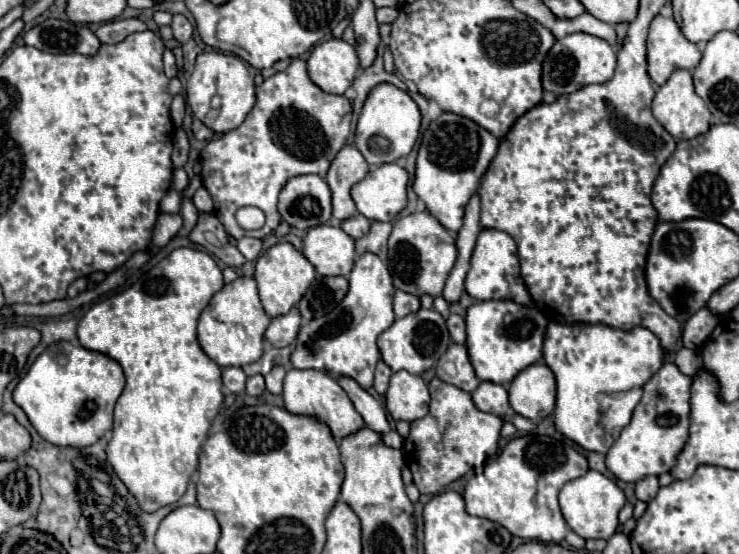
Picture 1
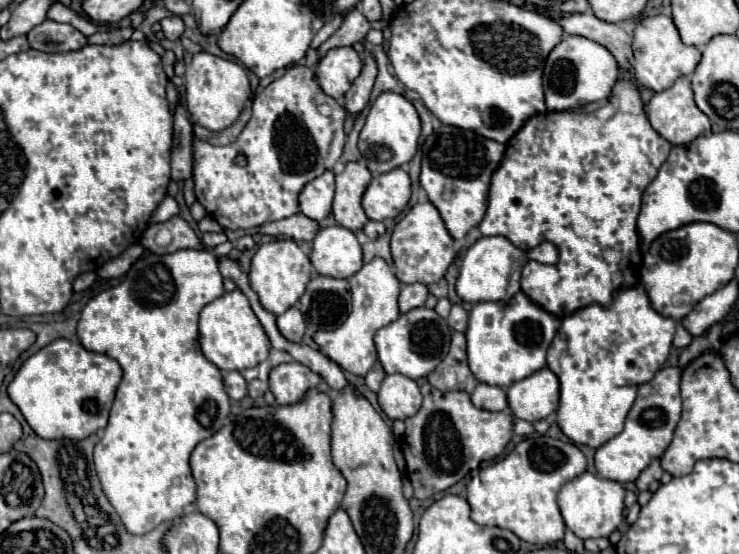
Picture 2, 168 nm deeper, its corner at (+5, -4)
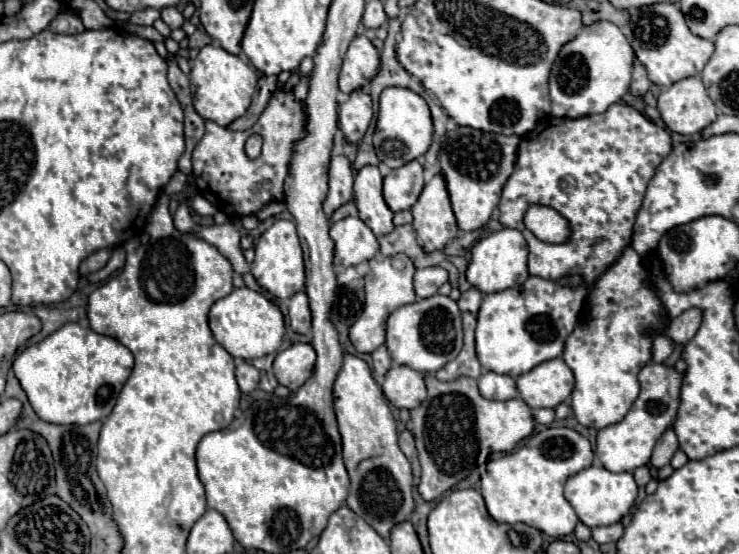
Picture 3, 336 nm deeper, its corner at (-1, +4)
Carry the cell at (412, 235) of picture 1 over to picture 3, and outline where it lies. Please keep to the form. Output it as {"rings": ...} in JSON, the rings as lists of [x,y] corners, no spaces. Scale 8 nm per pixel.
{"rings":[[[435,174],[433,180],[423,188],[421,196],[411,206],[411,214],[413,230],[423,252],[427,254],[443,250],[451,240],[455,240],[459,232],[441,174]]]}

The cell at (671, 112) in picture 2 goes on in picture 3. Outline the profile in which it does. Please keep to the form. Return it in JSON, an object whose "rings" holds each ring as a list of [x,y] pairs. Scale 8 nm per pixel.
{"rings":[[[699,76],[683,78],[683,80],[675,82],[673,86],[665,88],[659,94],[659,98],[657,98],[657,110],[659,110],[665,126],[671,132],[677,132],[677,134],[695,134],[695,132],[701,132],[703,128],[707,128],[711,122],[717,120],[715,104],[709,100],[709,96],[707,96]]]}

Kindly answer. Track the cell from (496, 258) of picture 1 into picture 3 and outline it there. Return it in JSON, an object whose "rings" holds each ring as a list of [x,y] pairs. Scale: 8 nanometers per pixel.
{"rings":[[[503,228],[499,232],[493,232],[485,238],[481,238],[473,248],[471,248],[471,262],[467,266],[467,282],[475,286],[483,294],[491,292],[501,292],[507,288],[513,288],[521,284],[529,274],[527,274],[527,242],[521,232]]]}

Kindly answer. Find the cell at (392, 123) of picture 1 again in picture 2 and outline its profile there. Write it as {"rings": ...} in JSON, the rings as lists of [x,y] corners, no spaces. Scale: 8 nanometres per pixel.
{"rings":[[[383,92],[371,106],[365,126],[359,136],[359,150],[363,154],[365,166],[373,174],[383,174],[393,168],[399,168],[407,164],[415,154],[419,146],[419,134],[421,134],[421,122],[415,106],[395,92]]]}

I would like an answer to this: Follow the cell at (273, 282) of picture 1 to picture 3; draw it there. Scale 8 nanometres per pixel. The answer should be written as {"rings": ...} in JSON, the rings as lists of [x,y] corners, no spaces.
{"rings":[[[277,220],[271,224],[271,228],[267,228],[257,246],[255,246],[255,260],[251,264],[251,274],[255,276],[255,280],[267,290],[271,292],[275,298],[287,300],[293,294],[305,290],[305,266],[303,266],[303,250],[299,244],[299,236],[297,236],[297,228],[295,222],[291,220]]]}

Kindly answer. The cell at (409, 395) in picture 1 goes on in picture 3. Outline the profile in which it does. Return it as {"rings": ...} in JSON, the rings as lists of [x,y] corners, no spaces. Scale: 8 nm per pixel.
{"rings":[[[393,366],[385,374],[381,388],[393,406],[407,410],[417,408],[427,396],[423,376],[409,366]]]}

